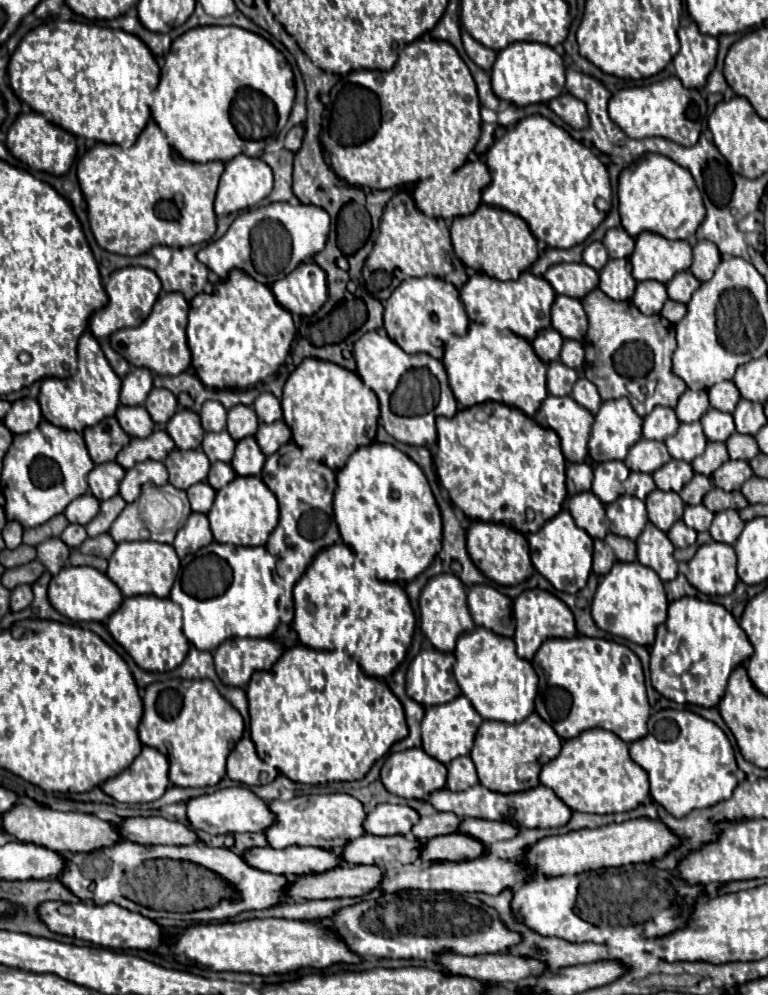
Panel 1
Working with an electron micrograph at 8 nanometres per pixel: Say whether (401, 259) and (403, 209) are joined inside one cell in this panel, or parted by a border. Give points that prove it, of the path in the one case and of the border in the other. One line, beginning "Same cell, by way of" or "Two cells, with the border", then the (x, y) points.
Same cell, by way of (405, 232)

